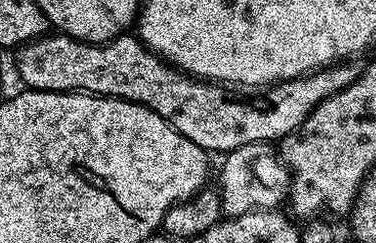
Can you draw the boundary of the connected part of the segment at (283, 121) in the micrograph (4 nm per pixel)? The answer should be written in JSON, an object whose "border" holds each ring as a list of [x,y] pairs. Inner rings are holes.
{"border":[[[65,35],[50,36],[36,37],[17,50],[18,77],[27,90],[77,91],[135,101],[176,127],[180,135],[192,139],[196,147],[217,155],[228,154],[248,143],[281,142],[301,127],[316,106],[334,93],[344,91],[360,72],[354,63],[339,63],[307,73],[305,77],[265,86],[264,91],[251,92],[254,93],[251,97],[237,97],[234,94],[237,92],[221,83],[200,81],[174,68],[134,35],[123,35],[105,43],[78,41]]]}

